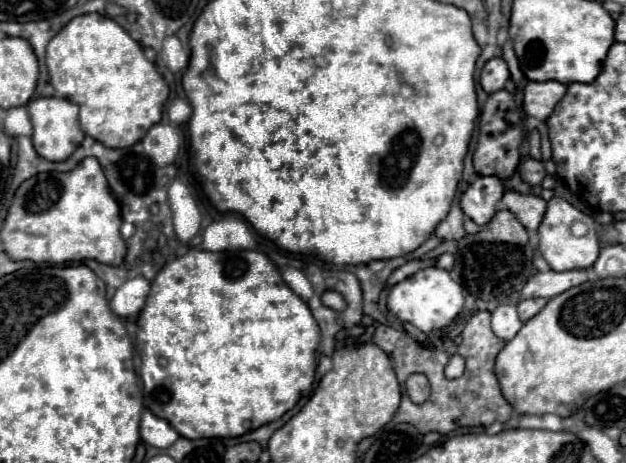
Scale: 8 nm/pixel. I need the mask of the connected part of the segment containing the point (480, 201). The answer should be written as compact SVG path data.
M478 176L474 184L462 194L460 206L468 218L472 218L476 224L484 226L492 220L496 208L494 202L498 202L504 196L504 184L496 176Z

